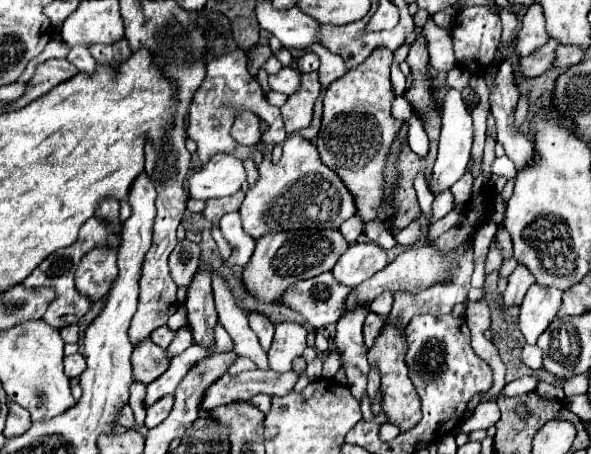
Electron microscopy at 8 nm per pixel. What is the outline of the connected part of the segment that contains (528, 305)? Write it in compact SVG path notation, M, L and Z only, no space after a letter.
M533 284L525 294L519 314L519 328L527 340L527 344L535 344L539 334L551 324L557 310L561 306L561 290L559 288L543 288Z

